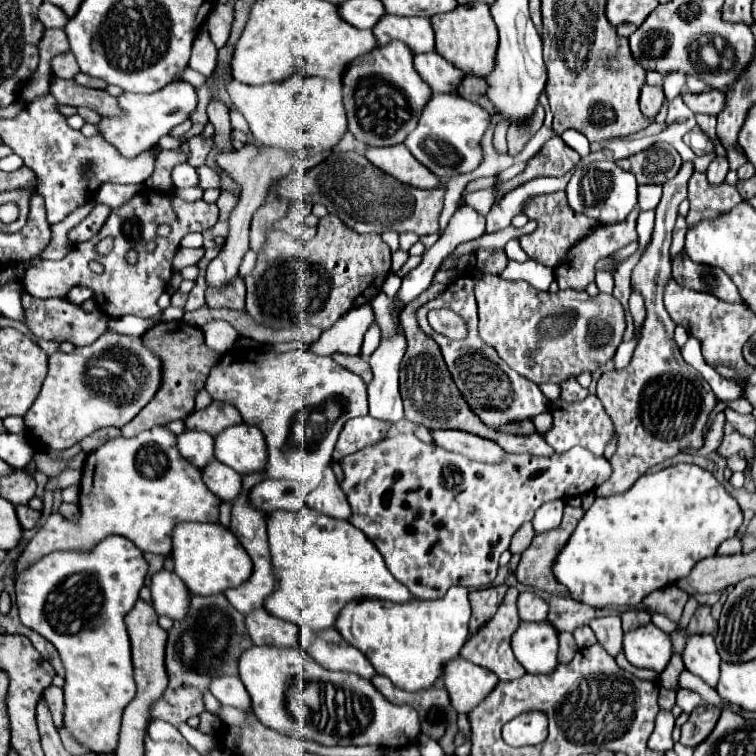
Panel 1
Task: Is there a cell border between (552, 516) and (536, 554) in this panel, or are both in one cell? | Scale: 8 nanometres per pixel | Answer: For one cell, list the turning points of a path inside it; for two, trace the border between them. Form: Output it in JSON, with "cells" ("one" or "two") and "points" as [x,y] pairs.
{"cells":"two","points":[[537,535],[543,534],[544,532],[552,531],[554,528],[558,528],[558,526],[560,526],[563,520],[563,511],[565,510],[566,505]]}

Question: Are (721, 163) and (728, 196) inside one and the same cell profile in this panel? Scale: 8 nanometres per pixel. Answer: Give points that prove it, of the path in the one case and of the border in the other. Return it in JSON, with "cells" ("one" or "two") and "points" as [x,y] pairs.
{"cells":"two","points":[[706,173],[708,182],[711,185],[719,186],[720,184],[723,184],[725,181]]}

